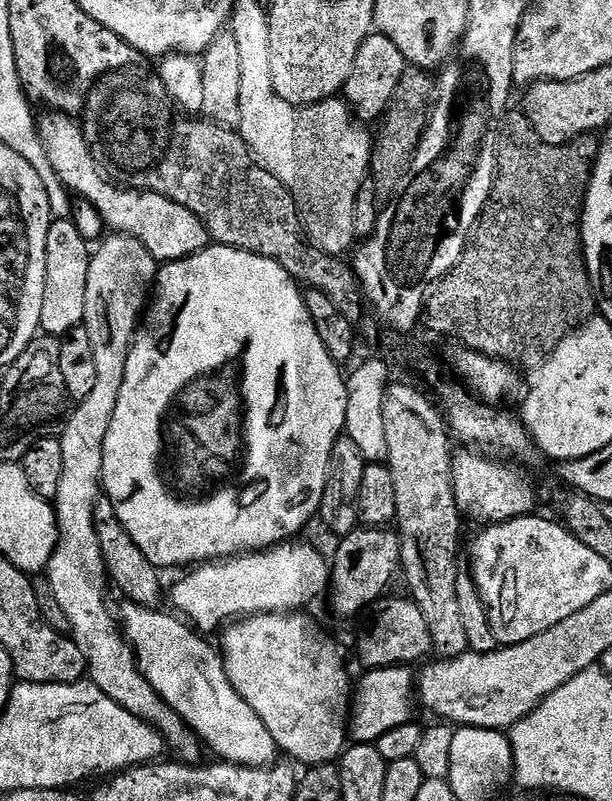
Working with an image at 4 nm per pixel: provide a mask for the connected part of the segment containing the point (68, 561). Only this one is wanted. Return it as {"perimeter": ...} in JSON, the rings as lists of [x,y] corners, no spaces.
{"perimeter":[[[112,234],[100,246],[97,252],[95,249],[91,253],[92,261],[86,278],[86,314],[82,325],[90,334],[90,343],[94,346],[98,382],[94,385],[94,391],[71,409],[63,425],[64,433],[58,436],[63,466],[62,483],[58,486],[54,507],[60,540],[50,558],[46,575],[54,590],[54,598],[58,598],[66,619],[70,621],[70,639],[78,646],[80,657],[84,659],[87,679],[98,686],[102,694],[114,698],[118,706],[130,710],[130,714],[156,728],[170,752],[176,755],[173,757],[177,761],[196,766],[201,763],[200,739],[188,727],[188,723],[156,693],[154,686],[146,682],[136,655],[132,653],[132,645],[124,636],[117,613],[108,605],[110,579],[105,571],[102,546],[95,532],[95,508],[102,499],[100,475],[104,443],[106,430],[110,430],[110,418],[114,418],[114,406],[118,406],[118,394],[126,374],[126,358],[156,282],[158,262],[150,250],[146,250],[146,246],[132,236]]]}

